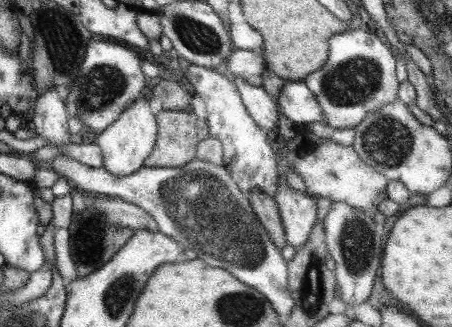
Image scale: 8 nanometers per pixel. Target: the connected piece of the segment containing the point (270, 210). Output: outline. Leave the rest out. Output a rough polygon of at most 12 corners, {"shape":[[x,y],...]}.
{"shape":[[261,188],[247,197],[273,242],[288,244],[276,199]]}

